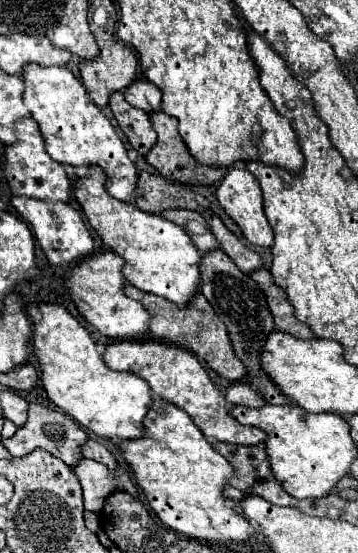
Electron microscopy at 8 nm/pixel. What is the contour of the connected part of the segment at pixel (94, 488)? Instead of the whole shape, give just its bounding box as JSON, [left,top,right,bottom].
[74,459,138,513]

